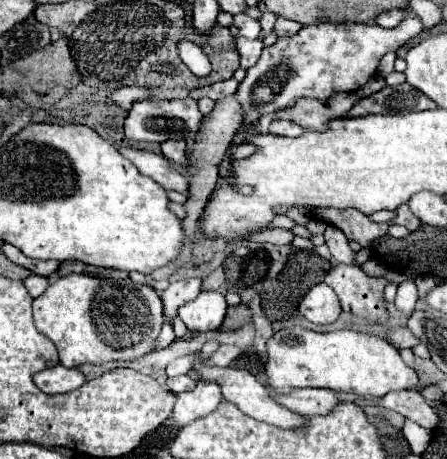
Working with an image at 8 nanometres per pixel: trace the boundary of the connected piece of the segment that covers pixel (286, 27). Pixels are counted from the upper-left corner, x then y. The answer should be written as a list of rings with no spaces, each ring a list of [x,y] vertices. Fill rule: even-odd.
[[[278,17],[278,19],[276,19],[276,25],[274,25],[274,33],[276,33],[278,39],[280,39],[282,35],[284,35],[284,37],[292,37],[292,35],[296,35],[298,29],[302,29],[300,23],[294,23],[294,21],[284,19],[284,17]]]

